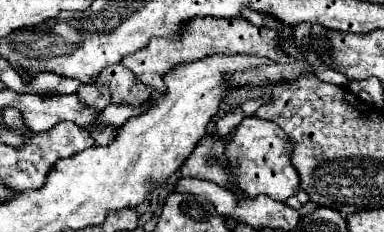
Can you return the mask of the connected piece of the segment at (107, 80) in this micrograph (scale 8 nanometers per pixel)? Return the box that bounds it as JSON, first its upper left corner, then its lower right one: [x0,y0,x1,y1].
[96,65,152,105]

